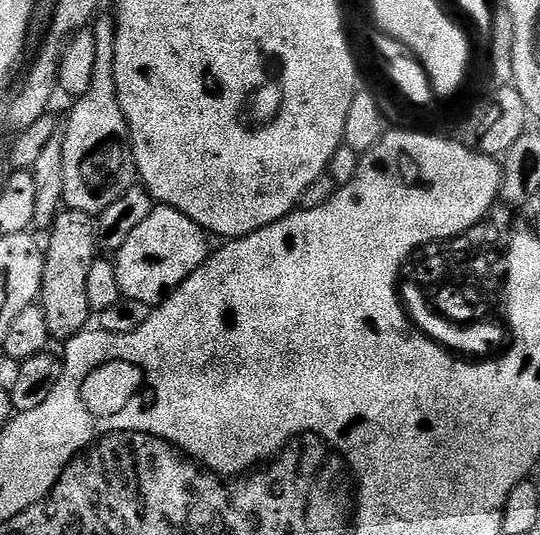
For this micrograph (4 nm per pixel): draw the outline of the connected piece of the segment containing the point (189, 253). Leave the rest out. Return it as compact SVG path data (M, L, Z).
M155 206L147 219L129 235L115 254L122 297L156 306L164 302L210 255L207 233L187 214L174 208Z

